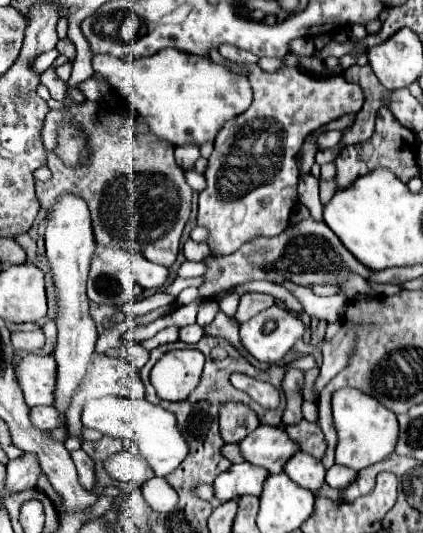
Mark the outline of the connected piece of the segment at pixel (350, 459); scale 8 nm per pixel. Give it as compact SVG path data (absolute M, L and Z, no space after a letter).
M346 387L332 395L332 411L338 431L336 463L360 471L388 459L394 453L394 447L398 443L398 421L396 415L392 415L392 411L388 411L386 407L380 407L376 399L364 395L362 391Z

